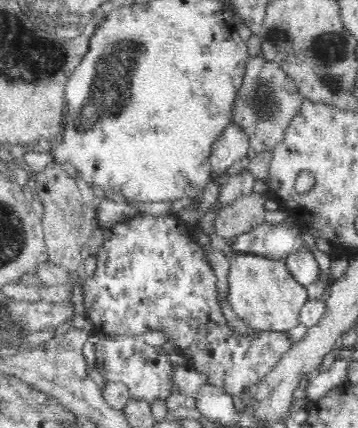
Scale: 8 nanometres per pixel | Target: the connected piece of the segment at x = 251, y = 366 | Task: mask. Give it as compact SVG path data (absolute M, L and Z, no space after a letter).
M139 215L103 229L102 235L102 245L94 251L97 258L96 271L83 285L82 294L93 334L101 330L114 335L141 337L147 330L162 330L168 336L168 342L176 347L182 361L190 360L192 369L206 376L209 386L218 387L230 398L259 386L263 378L294 346L290 342L288 330L252 328L248 336L236 336L236 332L226 324L226 318L218 306L214 270L204 257L204 251L196 243L193 229L178 217Z

